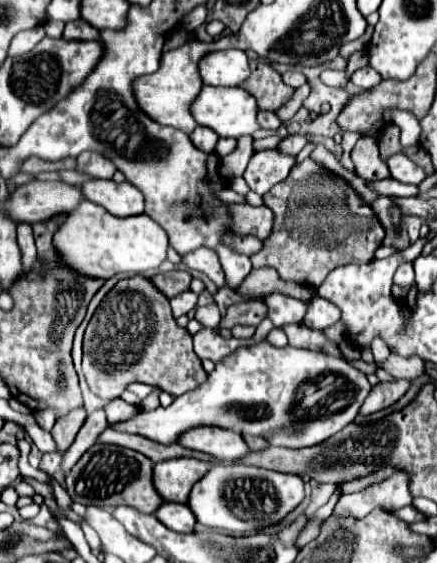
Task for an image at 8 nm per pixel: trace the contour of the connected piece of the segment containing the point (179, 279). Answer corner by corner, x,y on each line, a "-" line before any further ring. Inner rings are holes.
173,269
167,273
157,273
151,281
153,281
153,285
157,285
157,289
161,289
161,293
165,293
167,299
171,299
189,289
191,275
183,269

